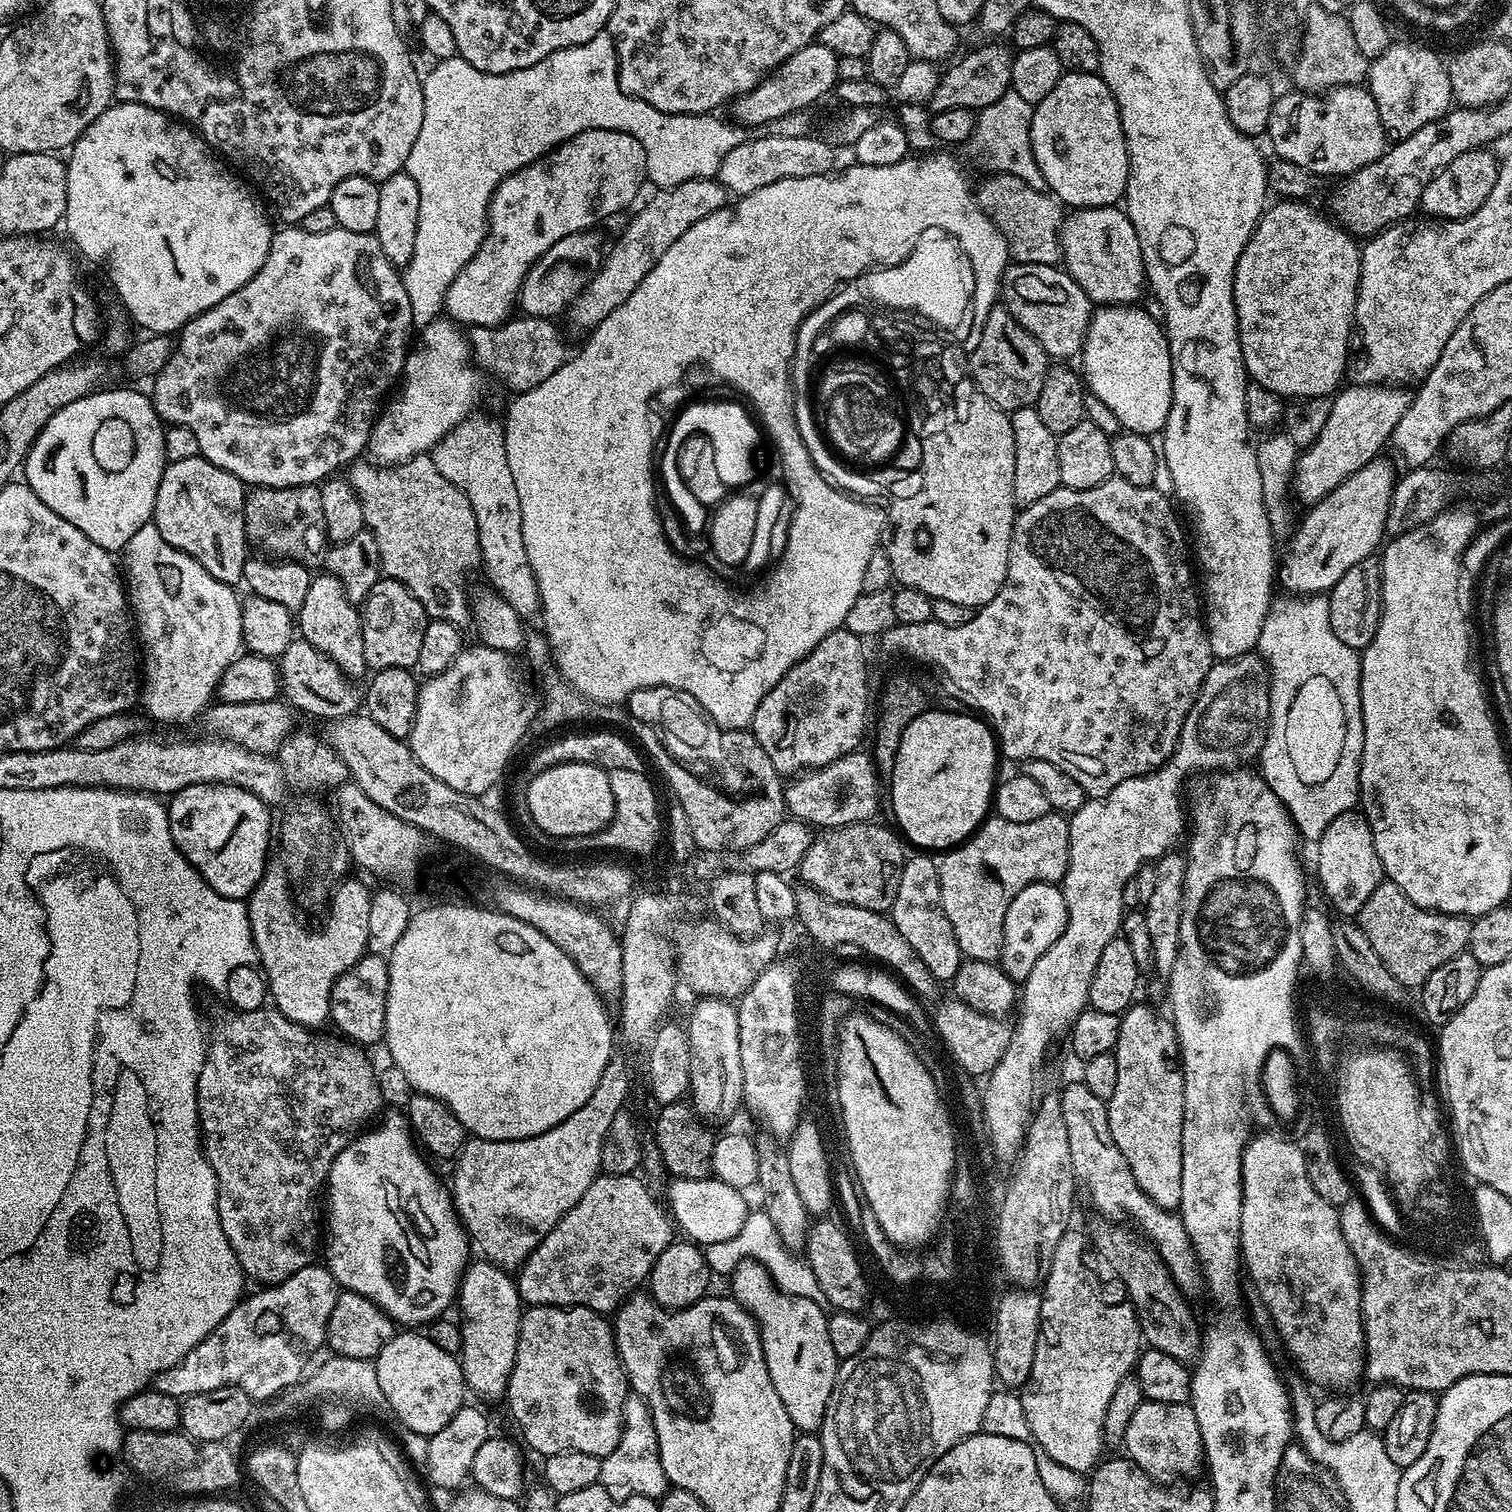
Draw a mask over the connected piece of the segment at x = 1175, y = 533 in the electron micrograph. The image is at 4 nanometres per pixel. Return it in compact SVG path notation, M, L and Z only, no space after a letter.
M1121 430L1110 439L1110 458L1114 458L1118 473L1113 475L1111 480L1104 480L1098 486L1090 486L1086 490L1061 486L1046 494L1046 498L1038 498L1038 502L1017 511L1008 551L1006 578L998 594L994 594L988 604L972 615L966 626L942 626L942 622L934 619L918 622L914 626L897 624L878 640L886 655L897 656L900 660L913 660L924 668L933 668L940 675L941 686L954 699L977 708L972 710L986 718L1003 755L1005 752L1010 759L1017 762L1054 762L1054 766L1058 766L1058 770L1066 770L1066 774L1070 774L1070 778L1074 778L1074 782L1078 782L1078 786L1082 786L1082 790L1089 797L1110 794L1110 790L1114 790L1118 782L1126 782L1126 778L1135 776L1145 776L1147 772L1162 767L1172 757L1180 741L1186 714L1190 714L1194 702L1200 698L1204 680L1214 663L1206 620L1202 615L1202 596L1197 585L1196 588L1192 585L1192 568L1188 565L1190 548L1189 545L1188 548L1184 545L1180 520L1172 509L1173 501L1149 486L1154 478L1157 455L1151 439L1145 433Z

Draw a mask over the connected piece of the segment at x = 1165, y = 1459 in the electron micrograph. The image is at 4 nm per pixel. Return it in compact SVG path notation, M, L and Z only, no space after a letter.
M1145 1399L1143 1404L1134 1410L1130 1426L1126 1426L1126 1438L1122 1445L1127 1459L1133 1460L1157 1482L1176 1482L1179 1476L1192 1476L1201 1471L1205 1463L1204 1443L1198 1430L1198 1418L1191 1403L1171 1404Z

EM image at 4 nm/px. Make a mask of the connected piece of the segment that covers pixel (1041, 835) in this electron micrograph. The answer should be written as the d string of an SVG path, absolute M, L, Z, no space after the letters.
M992 814L984 823L955 848L943 853L944 861L939 861L942 906L950 926L954 926L954 938L960 947L961 957L969 960L999 961L1004 941L1006 910L1018 894L1031 884L1055 884L1063 881L1070 858L1070 830L1068 820L1060 814L1049 814L1034 818L1034 822L1010 822L1006 818Z

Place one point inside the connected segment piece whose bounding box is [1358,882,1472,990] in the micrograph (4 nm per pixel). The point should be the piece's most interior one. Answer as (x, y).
(1412, 941)

